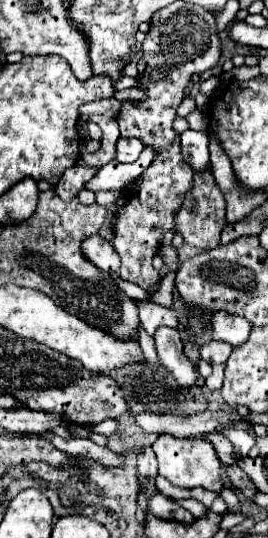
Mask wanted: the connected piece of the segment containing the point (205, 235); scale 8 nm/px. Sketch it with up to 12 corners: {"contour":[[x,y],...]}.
{"contour":[[210,170],[176,212],[174,230],[188,246],[220,246],[224,196]]}

